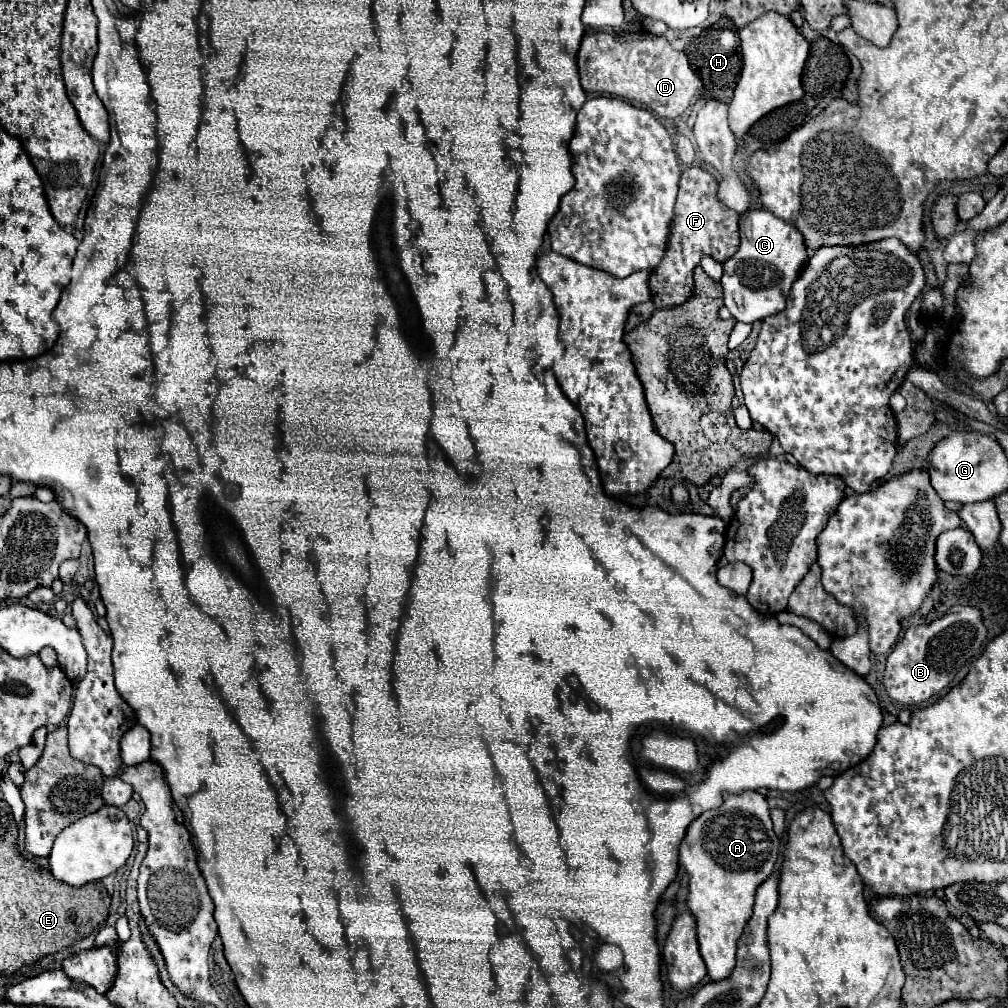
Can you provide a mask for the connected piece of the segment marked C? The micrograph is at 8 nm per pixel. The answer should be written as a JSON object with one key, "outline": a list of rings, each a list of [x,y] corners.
{"outline":[[[766,209],[744,213],[740,221],[738,251],[722,263],[724,275],[720,283],[724,287],[724,305],[734,315],[734,319],[742,323],[762,321],[764,317],[782,311],[786,305],[786,295],[804,263],[806,247],[796,227]]]}

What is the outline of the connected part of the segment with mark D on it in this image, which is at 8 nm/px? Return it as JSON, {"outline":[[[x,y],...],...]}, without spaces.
{"outline":[[[606,31],[586,33],[578,51],[578,71],[582,89],[587,93],[586,101],[592,97],[624,99],[638,109],[650,111],[666,130],[669,120],[674,121],[675,130],[683,129],[684,125],[692,127],[698,111],[705,104],[702,81],[690,69],[686,53],[672,49],[664,37],[644,41],[618,41]]]}

